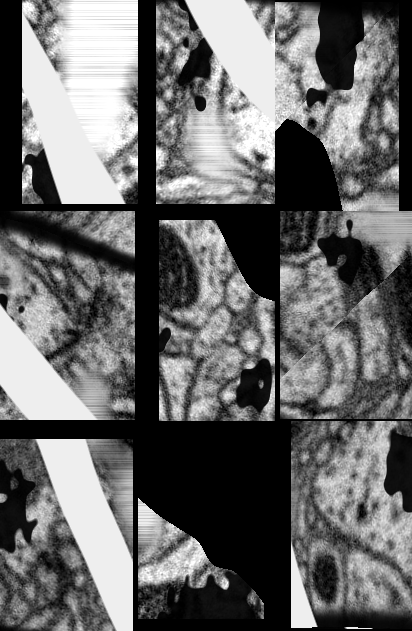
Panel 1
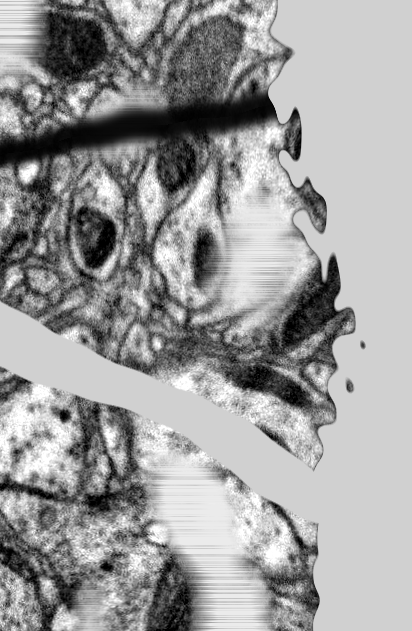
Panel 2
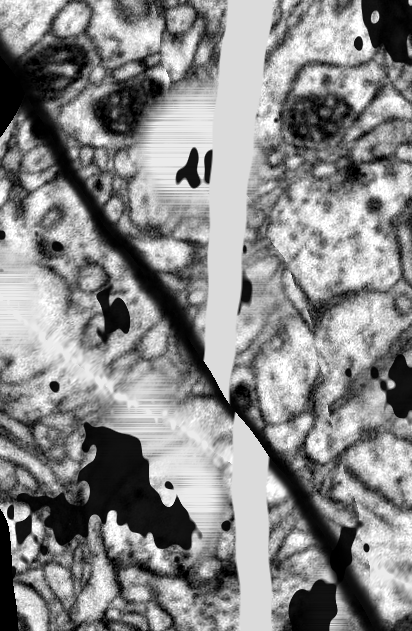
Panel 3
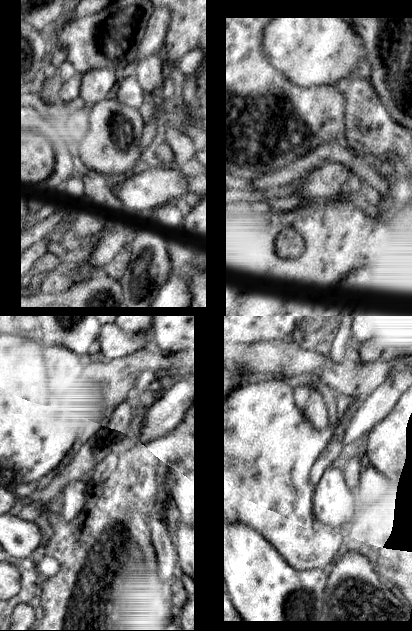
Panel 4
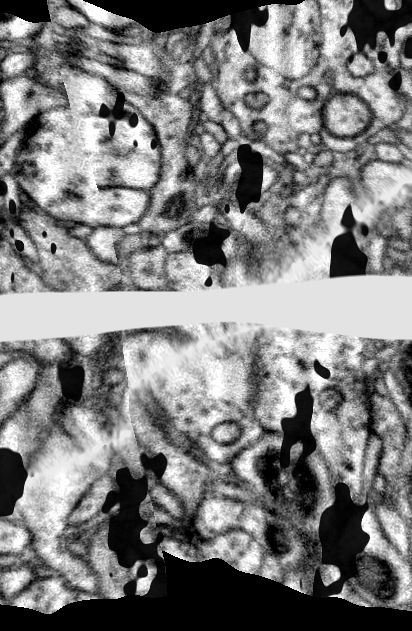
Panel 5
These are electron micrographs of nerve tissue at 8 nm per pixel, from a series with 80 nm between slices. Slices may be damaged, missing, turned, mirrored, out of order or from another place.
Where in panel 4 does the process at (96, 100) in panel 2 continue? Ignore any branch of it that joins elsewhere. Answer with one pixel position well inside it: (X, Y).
(111, 145)

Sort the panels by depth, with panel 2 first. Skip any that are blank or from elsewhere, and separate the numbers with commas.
2, 1, 3, 5, 4

